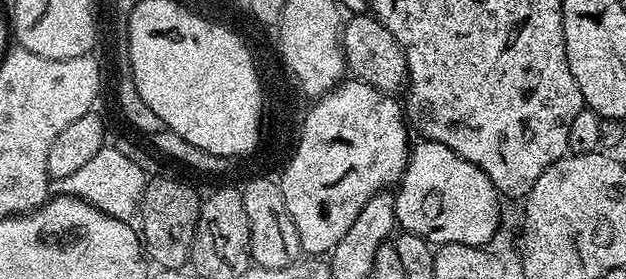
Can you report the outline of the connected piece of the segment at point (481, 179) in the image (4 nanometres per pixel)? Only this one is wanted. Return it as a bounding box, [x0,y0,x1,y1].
[395,140,502,247]

